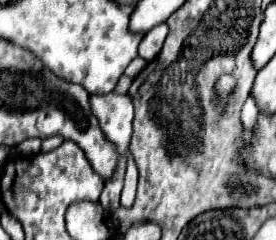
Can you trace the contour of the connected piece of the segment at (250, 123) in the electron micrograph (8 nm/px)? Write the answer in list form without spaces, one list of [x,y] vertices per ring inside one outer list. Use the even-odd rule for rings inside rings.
[[[251,94],[247,96],[247,100],[245,100],[245,104],[243,104],[243,108],[241,108],[241,122],[243,122],[243,128],[253,128],[255,124],[257,124],[257,114],[259,114],[259,110],[257,110],[257,106],[255,106],[255,100],[251,98]]]

